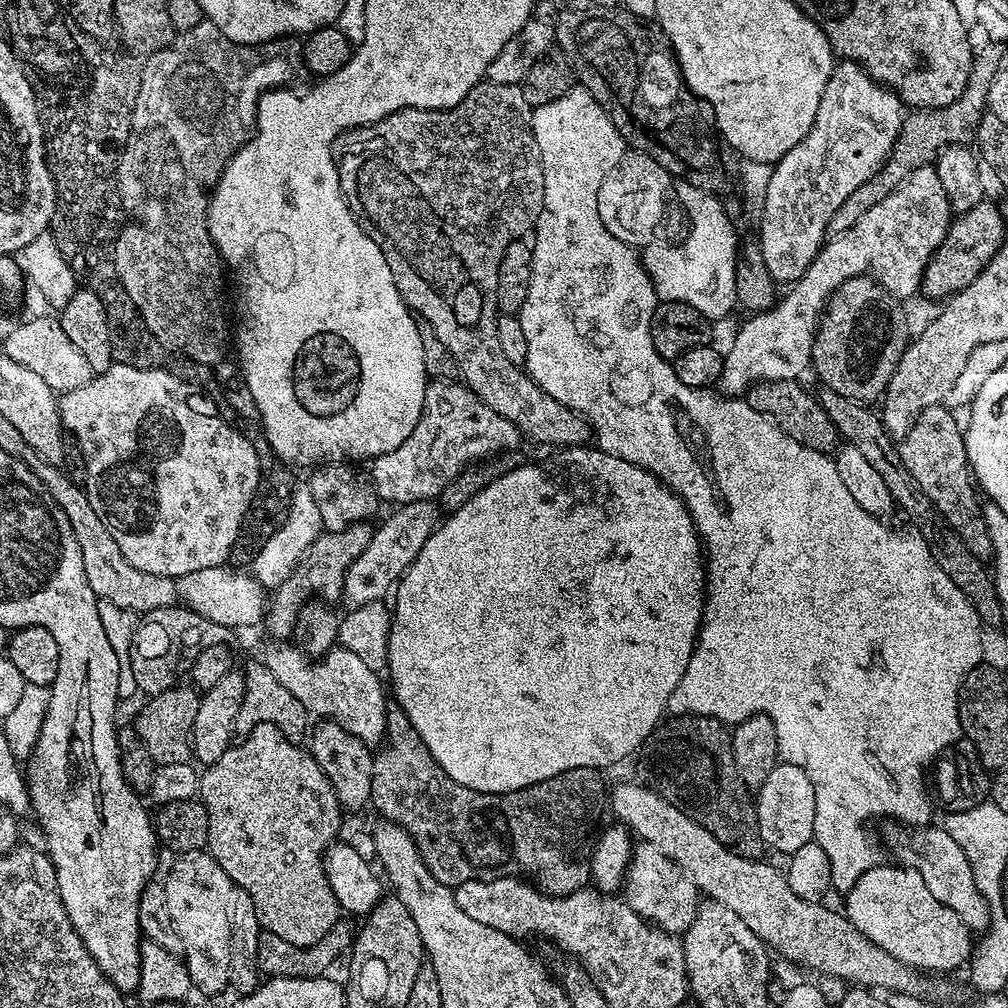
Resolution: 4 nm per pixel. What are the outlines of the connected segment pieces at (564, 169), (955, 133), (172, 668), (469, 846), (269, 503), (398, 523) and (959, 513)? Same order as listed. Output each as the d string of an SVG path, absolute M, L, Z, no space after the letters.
M580 86L573 87L572 91L567 92L562 98L554 98L554 102L546 102L546 106L538 106L532 113L532 133L536 139L538 154L540 155L540 165L544 171L544 209L540 212L540 217L534 229L534 235L530 240L532 250L530 290L526 294L526 298L522 302L518 313L520 332L524 335L524 360L522 359L522 364L529 378L531 378L543 392L550 394L550 398L554 398L560 402L562 406L566 406L570 410L580 413L580 415L588 421L591 435L594 437L595 447L601 448L606 454L614 454L626 462L637 464L640 468L645 468L647 472L658 477L663 484L667 484L668 487L680 497L680 501L687 506L688 517L692 519L696 527L696 533L700 535L702 555L706 561L704 617L700 620L700 633L696 636L696 649L692 652L690 662L686 666L686 674L682 674L678 686L674 686L674 694L672 695L672 703L670 705L671 715L708 716L712 720L719 720L720 723L725 726L735 726L751 716L768 716L770 722L774 722L774 730L778 734L780 760L785 764L793 764L802 770L806 770L806 778L810 778L810 782L814 786L814 806L816 807L816 813L814 814L814 843L818 846L822 846L822 850L826 850L826 858L830 862L832 888L835 889L835 891L840 891L840 894L847 894L854 886L854 882L858 882L858 878L862 878L862 874L866 874L866 870L876 867L882 860L882 856L880 856L881 849L879 847L876 849L875 846L868 841L868 828L864 825L864 820L872 820L875 816L892 816L888 818L905 826L924 826L931 821L928 819L932 816L933 801L930 799L929 789L928 792L924 789L924 771L926 771L927 768L929 771L929 769L933 767L936 757L939 756L941 752L945 752L953 742L961 739L962 733L960 730L960 719L958 718L958 690L962 686L966 674L970 674L970 670L974 670L982 663L983 650L982 638L980 636L982 633L982 623L971 601L969 601L959 589L955 588L951 581L942 578L940 569L937 568L935 561L932 560L930 550L927 549L927 544L923 541L922 537L918 536L916 532L912 530L907 530L908 532L895 532L894 529L887 528L887 526L884 525L885 521L883 519L872 516L866 510L862 510L862 506L858 506L858 502L854 502L854 497L850 494L850 490L846 490L846 485L842 483L842 474L838 474L835 459L833 459L829 453L810 450L802 442L794 442L794 438L790 438L785 434L772 420L763 416L758 410L751 408L748 405L747 399L725 398L715 391L706 388L691 388L682 382L678 382L678 374L674 374L671 363L665 362L663 358L656 354L654 342L652 341L652 315L654 314L658 301L686 302L686 306L698 310L698 314L709 322L722 319L723 316L731 310L732 306L734 307L737 303L735 292L735 268L738 259L738 250L736 253L736 228L732 225L732 220L728 217L728 212L724 209L724 204L720 201L721 197L717 195L717 193L702 188L698 184L692 184L689 187L680 187L680 197L687 204L689 211L692 212L693 219L697 222L697 225L694 226L692 237L688 240L688 245L684 245L679 248L679 250L669 251L667 248L650 250L646 254L647 257L640 259L645 260L644 264L640 260L632 260L632 256L634 257L632 245L626 242L618 242L618 238L614 238L614 234L610 234L606 230L606 226L602 226L602 218L598 218L598 190L606 178L606 174L604 173L604 119L607 116L606 110L602 110L602 106L599 102Z
M970 76L967 78L963 94L949 106L909 111L899 128L898 138L895 140L890 156L875 175L871 176L862 186L858 186L858 189L854 190L845 202L842 202L842 206L838 206L838 210L827 223L829 235L840 236L854 226L854 223L858 222L858 219L862 218L871 206L882 202L883 198L892 193L914 170L925 167L943 147L971 143L975 139L978 122L987 111L991 81L984 80L984 84L980 84L976 76Z
M183 606L159 608L143 613L132 633L132 649L130 650L130 666L134 674L134 682L139 691L148 692L149 697L157 696L168 688L177 687L180 675L191 669L194 658L206 646L228 644L230 630L226 626L218 626L218 622L210 622L197 612L190 612Z
M392 706L388 708L386 722L388 725L384 731L382 747L379 749L381 752L377 751L372 758L372 777L370 778L372 799L370 804L371 807L376 807L384 815L381 817L387 823L402 826L402 830L406 830L410 834L410 838L418 846L418 854L422 854L422 862L426 862L430 874L434 874L434 878L438 878L438 882L442 882L445 886L454 890L462 882L515 876L517 878L527 878L547 896L565 896L571 892L576 892L579 888L585 887L591 881L592 849L594 847L594 837L598 832L596 823L600 820L600 795L604 792L604 784L600 781L601 773L597 769L575 768L574 770L566 770L562 774L554 774L554 778L546 778L534 786L526 786L522 790L514 790L513 792L479 792L478 790L470 790L470 786L462 786L462 782L454 782L454 778L450 778L450 774L446 774L442 770L440 763L432 757L430 750L422 742L418 730L414 730L410 718L406 718L406 714L400 707Z
M268 440L259 441L256 453L258 454L260 477L254 498L250 502L248 512L244 515L244 525L240 528L238 538L232 547L230 560L236 566L251 565L258 550L262 550L262 546L266 546L266 542L270 542L270 538L274 538L274 534L278 534L278 530L290 514L292 494L298 487L297 481L292 481L293 469L276 457Z
M419 500L418 502L399 505L395 510L392 510L392 513L380 525L378 523L375 525L366 550L362 550L362 554L358 554L358 558L354 560L350 570L344 575L342 600L343 603L348 603L347 607L349 609L361 608L363 604L374 604L383 601L385 599L384 595L387 592L389 595L395 589L404 571L412 565L414 558L418 558L418 550L422 550L422 546L426 546L426 538L430 538L432 531L438 527L436 512L438 513L438 508L432 500Z
M944 406L922 410L905 436L899 437L898 451L906 469L910 470L911 477L918 482L942 518L977 559L984 562L992 554L990 530L986 530L982 496L974 483L972 469L968 467L961 421L959 424L951 415L955 416Z

